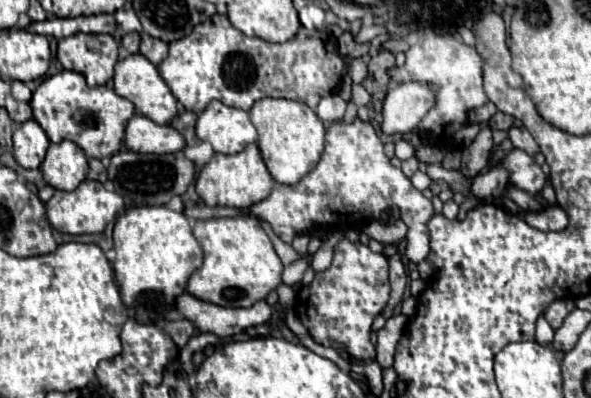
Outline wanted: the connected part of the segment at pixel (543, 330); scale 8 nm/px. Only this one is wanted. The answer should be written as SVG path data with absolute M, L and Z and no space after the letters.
M545 316L537 318L537 326L535 326L535 340L539 344L549 344L553 342L553 328L545 322Z

